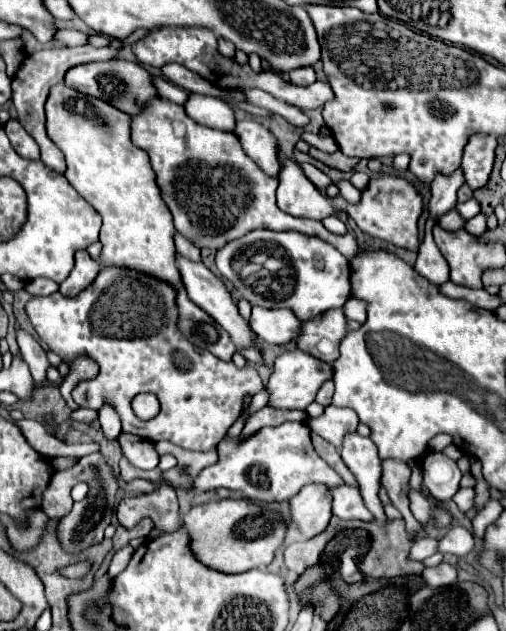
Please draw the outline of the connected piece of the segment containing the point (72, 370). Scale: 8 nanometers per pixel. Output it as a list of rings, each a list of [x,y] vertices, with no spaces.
[[[77,355],[69,361],[69,373],[67,373],[67,377],[63,377],[63,383],[61,383],[61,395],[67,401],[67,405],[71,407],[71,411],[79,409],[79,405],[75,405],[71,401],[71,391],[75,389],[75,385],[79,385],[81,381],[93,379],[97,373],[99,373],[99,365],[95,365],[95,361],[91,357]]]

